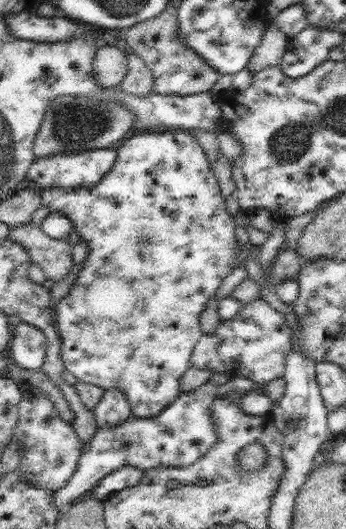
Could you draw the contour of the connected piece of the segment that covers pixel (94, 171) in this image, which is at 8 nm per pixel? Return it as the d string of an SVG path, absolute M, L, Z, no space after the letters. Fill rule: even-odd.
M116 147L110 149L93 149L78 153L53 153L44 158L37 158L30 165L26 178L36 182L42 189L61 187L75 189L77 187L93 187L105 174L110 172L117 157Z

